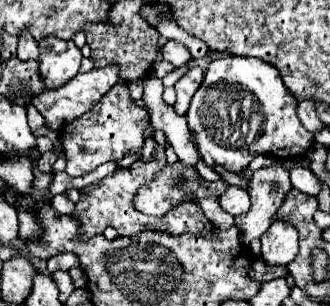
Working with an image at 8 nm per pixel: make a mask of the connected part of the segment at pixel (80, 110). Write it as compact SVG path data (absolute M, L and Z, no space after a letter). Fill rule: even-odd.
M107 65L103 69L91 69L87 73L77 73L69 83L65 83L65 87L53 89L53 91L45 91L39 97L33 99L33 105L37 107L37 111L45 117L45 125L51 131L61 131L65 125L69 125L73 119L81 117L83 113L87 113L103 95L105 91L109 91L109 87L113 87L115 83L119 83L119 75L117 75L117 67L115 65Z

